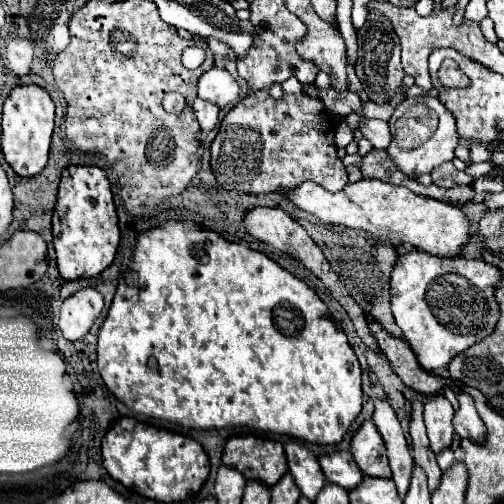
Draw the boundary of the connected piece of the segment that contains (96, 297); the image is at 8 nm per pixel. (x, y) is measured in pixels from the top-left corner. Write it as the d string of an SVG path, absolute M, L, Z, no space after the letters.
M82 289L68 297L60 309L60 331L64 339L72 343L84 339L102 307L102 295L96 289Z

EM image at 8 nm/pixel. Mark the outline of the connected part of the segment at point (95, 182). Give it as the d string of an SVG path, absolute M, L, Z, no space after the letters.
M70 165L62 171L58 203L52 215L52 233L58 271L66 281L98 277L106 267L112 265L120 243L120 227L110 183L100 167Z

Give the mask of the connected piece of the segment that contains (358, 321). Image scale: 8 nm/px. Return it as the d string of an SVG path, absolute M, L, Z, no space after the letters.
M254 207L252 211L246 213L246 217L244 217L244 225L246 225L248 233L250 233L254 239L272 245L272 247L278 249L278 251L288 253L290 257L294 257L296 261L300 261L306 269L310 269L310 271L312 271L312 273L314 273L314 275L316 275L316 277L328 287L328 291L330 291L332 297L344 307L344 311L350 315L350 319L352 319L352 323L354 323L354 327L356 327L358 337L362 339L362 343L364 343L366 347L370 347L372 351L378 351L376 339L372 337L372 333L370 333L370 329L368 329L368 323L366 323L366 317L364 317L362 309L356 305L356 301L352 301L352 297L348 295L348 291L344 289L342 281L340 281L340 279L336 277L336 273L332 271L332 267L330 267L330 263L326 261L326 257L324 257L324 253L320 251L320 247L310 239L310 235L304 231L304 227L300 227L298 221L294 221L294 219L292 219L288 213L284 213L282 209Z

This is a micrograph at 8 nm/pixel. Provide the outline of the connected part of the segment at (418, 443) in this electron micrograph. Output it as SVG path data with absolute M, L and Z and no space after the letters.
M414 403L412 409L412 421L410 421L410 437L412 437L412 455L418 467L424 469L426 477L428 477L428 489L434 493L440 485L442 479L442 471L436 463L436 455L432 453L430 445L428 445L428 437L426 437L426 429L424 429L424 421L422 421L422 403Z

